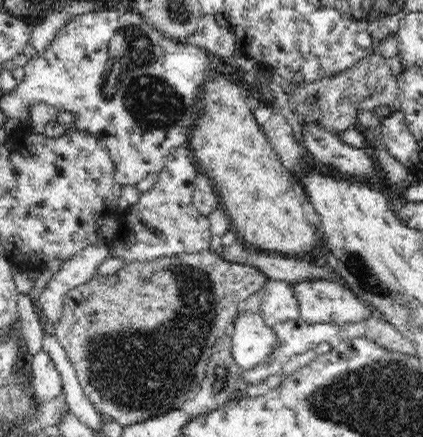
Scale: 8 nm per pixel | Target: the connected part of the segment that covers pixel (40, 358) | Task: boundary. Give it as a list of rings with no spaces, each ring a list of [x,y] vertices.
[[[44,345],[36,354],[30,356],[28,361],[34,373],[34,389],[36,389],[36,399],[39,402],[40,400],[50,401],[63,393],[62,375],[56,367],[56,359]]]

